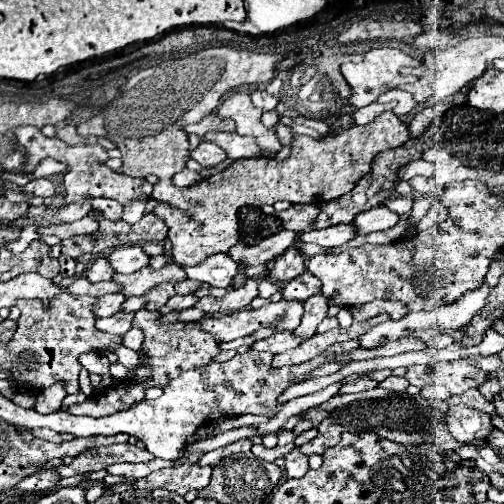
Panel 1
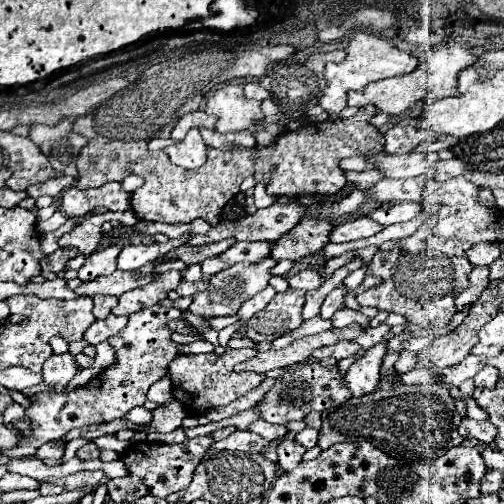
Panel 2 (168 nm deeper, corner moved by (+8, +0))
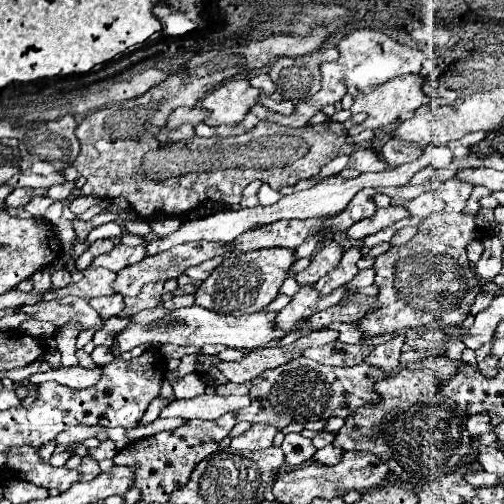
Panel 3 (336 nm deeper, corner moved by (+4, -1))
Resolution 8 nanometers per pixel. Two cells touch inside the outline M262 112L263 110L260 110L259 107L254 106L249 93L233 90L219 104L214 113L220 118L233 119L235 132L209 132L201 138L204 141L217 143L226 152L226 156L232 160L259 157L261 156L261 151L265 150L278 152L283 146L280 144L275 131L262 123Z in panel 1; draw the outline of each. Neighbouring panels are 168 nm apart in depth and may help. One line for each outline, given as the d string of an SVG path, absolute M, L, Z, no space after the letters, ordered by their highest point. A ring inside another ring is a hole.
M233 90L214 113L220 118L233 119L235 132L238 135L256 138L261 151L278 152L283 146L275 131L262 123L262 112L263 110L254 106L249 93Z
M209 132L201 138L204 141L217 143L232 160L261 156L260 146L252 136L242 136L236 132Z

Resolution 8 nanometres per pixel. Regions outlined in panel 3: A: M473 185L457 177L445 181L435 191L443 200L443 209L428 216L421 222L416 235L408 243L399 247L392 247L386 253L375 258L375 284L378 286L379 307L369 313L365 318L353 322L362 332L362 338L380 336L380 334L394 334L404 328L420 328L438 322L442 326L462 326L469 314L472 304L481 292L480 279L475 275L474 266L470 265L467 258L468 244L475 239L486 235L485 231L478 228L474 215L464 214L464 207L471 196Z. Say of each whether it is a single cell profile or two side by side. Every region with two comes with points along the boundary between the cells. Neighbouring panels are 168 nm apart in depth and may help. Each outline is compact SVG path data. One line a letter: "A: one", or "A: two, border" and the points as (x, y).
A: one

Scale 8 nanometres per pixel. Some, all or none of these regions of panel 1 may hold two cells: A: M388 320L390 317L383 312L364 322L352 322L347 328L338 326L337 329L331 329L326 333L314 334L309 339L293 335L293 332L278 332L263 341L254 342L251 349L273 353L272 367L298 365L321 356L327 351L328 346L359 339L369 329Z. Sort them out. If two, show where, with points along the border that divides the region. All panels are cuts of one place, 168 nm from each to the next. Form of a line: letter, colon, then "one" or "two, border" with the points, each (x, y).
A: two, border (305, 339), (294, 348), (273, 355)

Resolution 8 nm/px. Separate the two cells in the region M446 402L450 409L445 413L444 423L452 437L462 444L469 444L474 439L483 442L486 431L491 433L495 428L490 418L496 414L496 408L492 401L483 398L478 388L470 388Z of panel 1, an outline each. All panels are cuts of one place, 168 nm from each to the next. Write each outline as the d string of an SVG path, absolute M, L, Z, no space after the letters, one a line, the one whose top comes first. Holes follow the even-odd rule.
M470 388L470 390L466 390L460 395L450 397L446 402L448 406L466 405L466 407L477 409L491 416L496 414L496 408L494 408L492 401L487 401L486 398L483 398L478 388Z
M466 405L450 406L445 413L445 424L449 433L462 444L469 444L474 439L482 442L486 439L486 431L491 433L495 426L491 415L471 409Z

